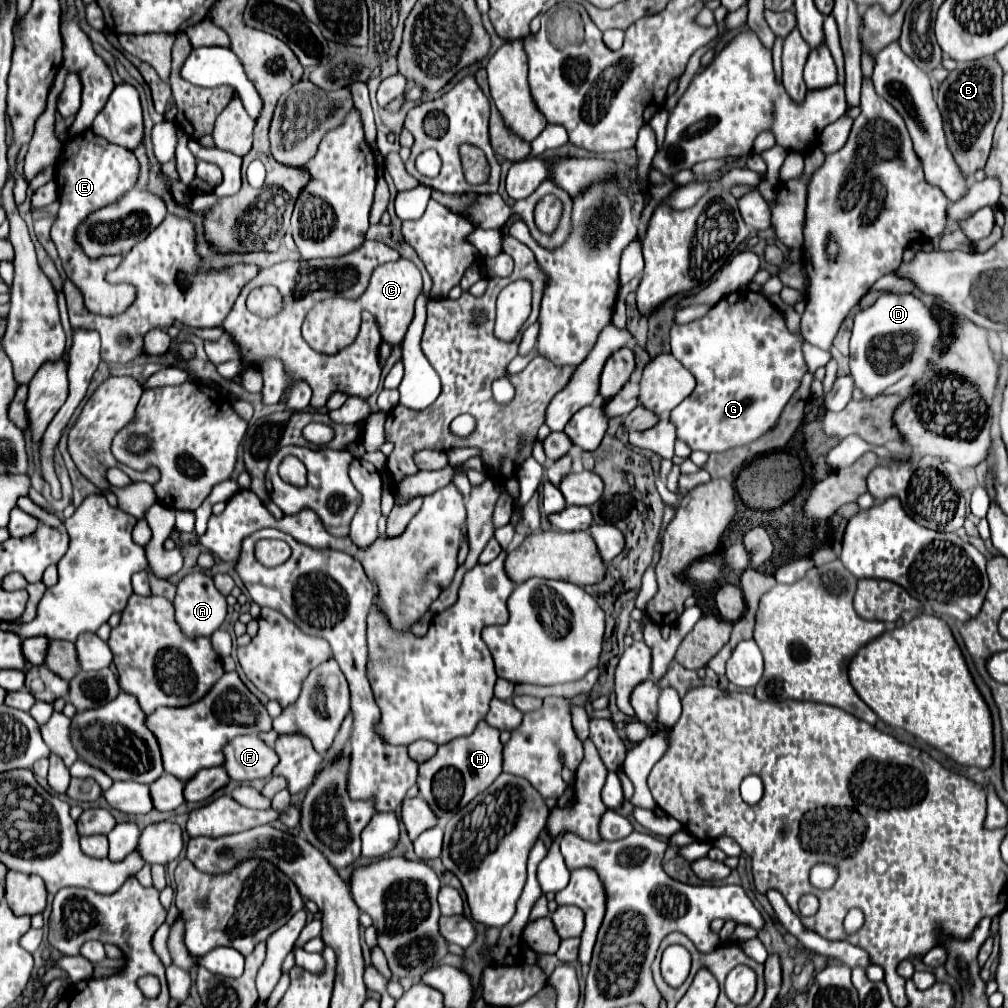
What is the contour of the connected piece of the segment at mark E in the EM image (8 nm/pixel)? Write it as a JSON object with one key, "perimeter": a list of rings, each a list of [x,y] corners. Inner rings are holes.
{"perimeter":[[[90,128],[84,130],[82,134],[70,136],[62,144],[62,152],[56,162],[56,184],[58,184],[58,196],[60,196],[60,210],[50,230],[50,236],[52,236],[52,242],[56,244],[66,276],[82,290],[84,304],[94,314],[102,314],[102,304],[94,304],[94,286],[98,282],[106,282],[104,280],[106,272],[120,266],[122,254],[88,258],[76,240],[76,230],[90,214],[98,212],[104,206],[116,204],[138,182],[138,176],[140,176],[140,164],[136,156],[130,150],[122,146],[114,146],[108,140],[96,136]]]}

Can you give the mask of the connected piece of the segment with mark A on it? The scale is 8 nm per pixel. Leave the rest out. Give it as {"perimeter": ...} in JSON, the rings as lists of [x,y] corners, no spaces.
{"perimeter":[[[192,572],[178,584],[178,592],[174,598],[174,610],[176,610],[176,622],[180,630],[192,640],[196,640],[202,636],[212,636],[222,626],[226,618],[226,600],[214,588],[212,576],[206,576],[202,572]]]}

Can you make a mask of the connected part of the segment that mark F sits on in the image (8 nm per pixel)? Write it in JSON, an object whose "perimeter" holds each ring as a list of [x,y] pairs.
{"perimeter":[[[238,736],[224,748],[226,772],[236,782],[270,778],[278,764],[278,754],[260,736]]]}

